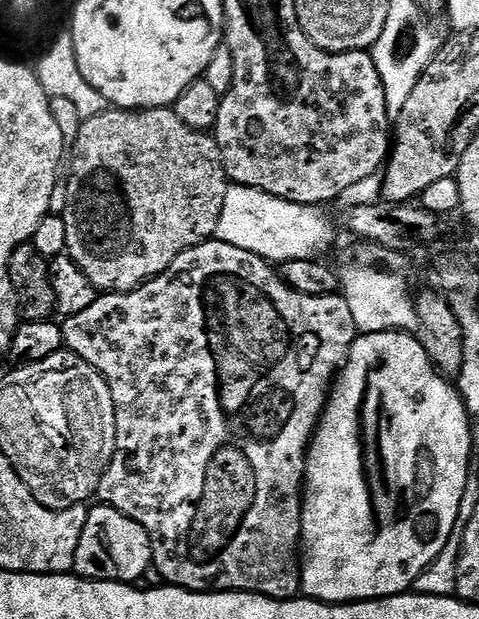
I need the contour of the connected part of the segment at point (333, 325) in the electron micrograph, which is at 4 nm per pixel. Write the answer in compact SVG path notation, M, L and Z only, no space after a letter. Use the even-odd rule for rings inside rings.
M209 240L201 246L195 246L179 254L174 260L174 264L170 264L168 270L163 270L159 276L150 282L145 282L137 290L129 290L127 294L101 293L97 297L96 302L90 304L90 308L86 308L86 312L75 314L72 318L64 318L62 329L64 332L64 346L71 350L72 353L77 354L82 360L86 360L86 364L94 367L108 381L108 386L112 389L112 399L114 400L114 408L116 409L116 450L113 452L110 464L100 481L98 491L99 501L105 506L114 507L118 512L125 514L130 520L142 524L142 528L146 528L146 532L152 537L152 566L154 570L157 570L164 577L163 581L170 586L181 586L183 590L195 590L197 592L265 594L268 598L278 598L281 600L297 597L301 593L298 547L300 546L300 507L304 492L304 469L308 463L308 448L313 434L316 433L316 427L324 413L324 407L330 397L330 387L333 385L338 371L344 365L348 352L352 348L352 343L358 337L358 331L354 324L354 316L350 316L350 304L346 304L343 296L339 293L327 294L326 296L306 296L302 292L294 292L294 288L286 285L279 273L267 261L255 255L254 252L244 251L242 248L236 248L232 244ZM248 450L254 454L254 458L248 458ZM248 462L258 462L258 472L260 472L260 480L256 480L256 482L260 482L260 486L254 492L256 504L250 504L250 506L264 506L264 508L248 508Z

